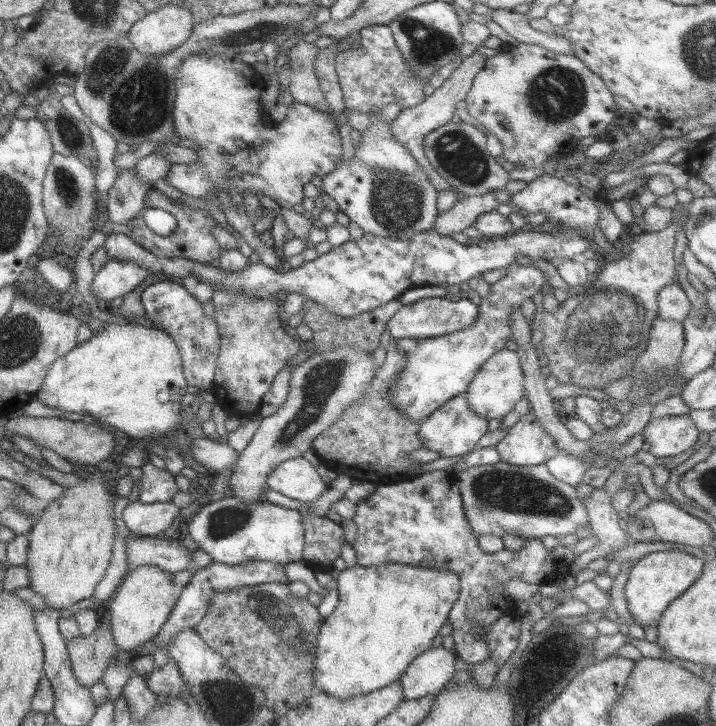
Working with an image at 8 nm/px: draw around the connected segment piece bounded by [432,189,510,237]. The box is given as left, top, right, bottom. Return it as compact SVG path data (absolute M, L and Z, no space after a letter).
M505 189L487 192L482 196L457 198L449 210L437 214L432 229L441 236L449 237L453 232L462 232L463 228L473 226L479 215L493 211L498 204L507 204L509 200Z

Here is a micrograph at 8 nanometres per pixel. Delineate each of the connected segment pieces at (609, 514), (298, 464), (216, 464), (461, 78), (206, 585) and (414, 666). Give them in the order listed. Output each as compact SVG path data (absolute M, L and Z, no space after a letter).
M594 489L584 500L587 528L595 537L595 545L575 554L571 564L586 566L593 560L606 559L611 550L624 548L629 542L616 510L611 506L611 496L605 490Z
M301 456L289 458L273 467L267 475L266 484L287 498L305 503L318 498L327 487L315 467Z
M205 438L191 440L191 456L195 462L209 469L212 474L219 474L232 468L238 458L235 450L223 442Z
M476 52L467 56L467 58L462 58L461 63L451 71L449 76L443 81L441 86L433 90L429 96L423 97L423 100L415 104L415 106L409 108L402 108L397 116L391 121L389 131L393 135L393 139L403 145L407 152L419 163L419 167L427 174L429 183L439 190L449 190L450 186L431 168L427 159L423 156L423 149L421 148L421 142L425 134L429 134L431 130L443 126L446 122L449 122L450 118L453 116L453 112L457 103L461 103L471 83L473 82L473 77L475 73L479 72L479 69L485 63L487 57L478 55Z
M211 561L211 563L192 574L191 579L181 589L175 605L171 607L167 615L167 619L165 619L165 622L161 625L159 631L148 641L153 642L156 647L158 646L165 649L165 646L173 640L173 636L175 636L177 632L187 630L187 628L193 629L201 620L202 615L207 612L209 596L215 594L215 592L227 592L227 590L241 588L241 586L253 586L254 584L287 584L287 582L289 581L287 581L287 577L285 576L283 564L253 561L233 566Z
M441 645L437 648L430 647L422 654L419 654L413 661L407 665L407 668L399 675L397 681L401 685L401 694L403 700L417 700L418 698L434 695L441 689L443 689L449 682L455 668L453 662L455 662L456 654L454 650L445 650Z

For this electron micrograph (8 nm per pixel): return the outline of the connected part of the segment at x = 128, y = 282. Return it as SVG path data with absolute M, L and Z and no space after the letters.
M107 258L93 275L91 295L99 306L107 307L110 300L123 297L123 294L133 290L147 276L148 272L133 261Z

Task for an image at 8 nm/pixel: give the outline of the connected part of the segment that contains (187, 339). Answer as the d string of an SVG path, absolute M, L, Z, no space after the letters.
M167 280L147 285L140 292L140 302L145 311L145 319L165 331L175 341L184 382L199 391L211 389L220 338L215 321L201 311L202 304L183 285Z

